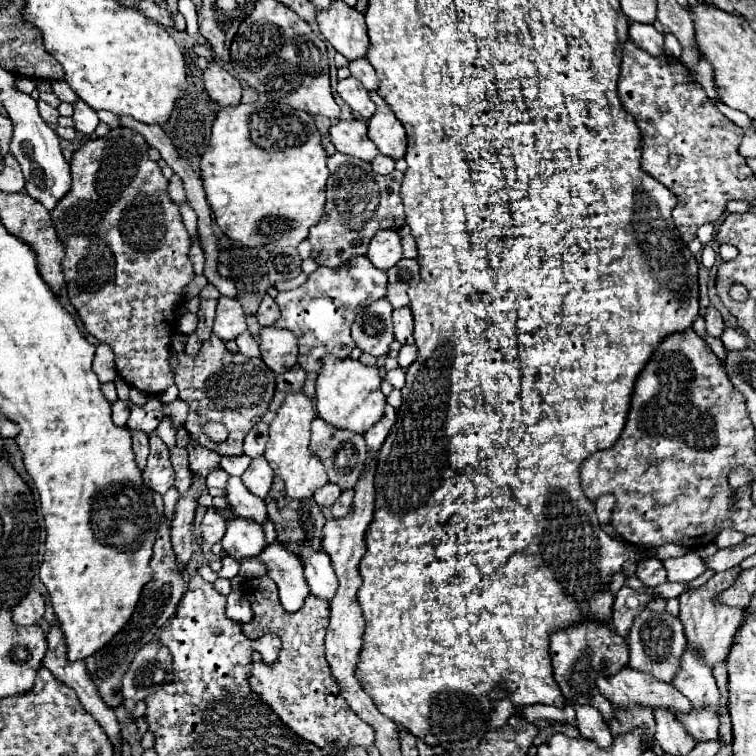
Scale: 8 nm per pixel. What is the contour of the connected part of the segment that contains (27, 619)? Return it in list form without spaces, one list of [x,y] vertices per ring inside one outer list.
[[[29,592],[15,608],[13,608],[13,622],[15,624],[23,624],[23,626],[29,626],[29,624],[37,624],[45,614],[45,602],[43,602],[43,596],[39,592]]]

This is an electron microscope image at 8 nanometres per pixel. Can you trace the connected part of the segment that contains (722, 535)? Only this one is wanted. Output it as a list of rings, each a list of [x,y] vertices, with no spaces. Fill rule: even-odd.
[[[727,528],[727,530],[721,530],[721,532],[719,532],[719,536],[715,538],[715,544],[717,544],[719,548],[731,548],[731,546],[741,544],[743,540],[745,540],[745,534],[743,534],[743,532],[737,532],[737,530]]]

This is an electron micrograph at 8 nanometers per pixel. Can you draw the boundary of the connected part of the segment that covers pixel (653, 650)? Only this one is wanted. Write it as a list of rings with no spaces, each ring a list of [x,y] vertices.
[[[643,610],[633,622],[627,644],[629,644],[629,666],[633,670],[647,672],[647,674],[655,676],[657,680],[671,684],[675,674],[681,668],[681,656],[685,652],[687,640],[683,634],[683,626],[679,624],[679,620],[675,616],[669,616],[667,612],[655,614],[655,612]]]

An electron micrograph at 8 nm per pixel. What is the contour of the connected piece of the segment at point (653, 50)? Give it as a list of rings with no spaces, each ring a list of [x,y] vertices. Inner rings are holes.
[[[631,22],[629,38],[637,44],[637,48],[643,48],[643,52],[647,52],[651,56],[661,56],[663,54],[663,36],[651,24]]]

